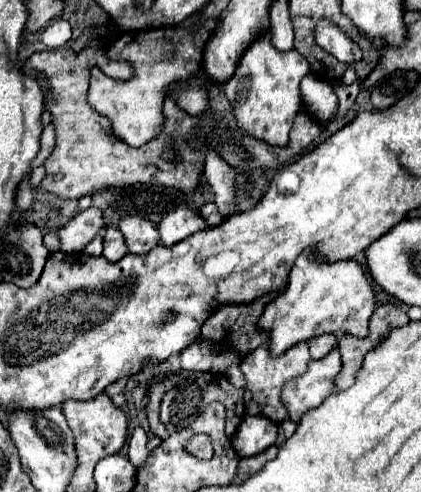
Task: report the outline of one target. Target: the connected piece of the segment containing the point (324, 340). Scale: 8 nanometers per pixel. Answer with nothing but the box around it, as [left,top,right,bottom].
[309,334,337,360]

